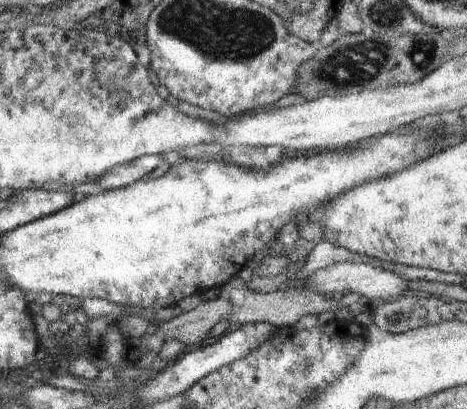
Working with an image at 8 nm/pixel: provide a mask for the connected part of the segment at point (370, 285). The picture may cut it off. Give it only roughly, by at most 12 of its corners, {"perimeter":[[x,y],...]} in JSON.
{"perimeter":[[353,261],[309,277],[318,294],[359,293],[387,302],[408,290],[392,270]]}

